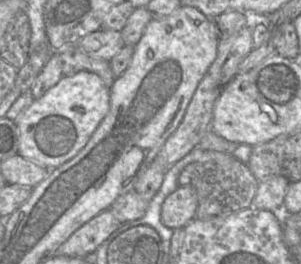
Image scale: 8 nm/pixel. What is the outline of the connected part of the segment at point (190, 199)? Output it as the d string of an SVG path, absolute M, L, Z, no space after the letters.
M191 185L179 186L163 202L161 208L161 221L173 229L183 228L196 218L198 197Z

